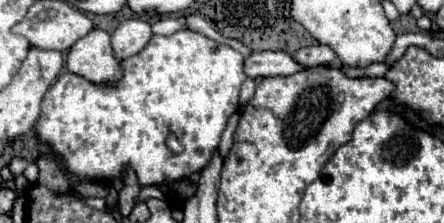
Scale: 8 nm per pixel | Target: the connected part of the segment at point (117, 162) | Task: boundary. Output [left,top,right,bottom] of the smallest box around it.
[36,30,246,186]

